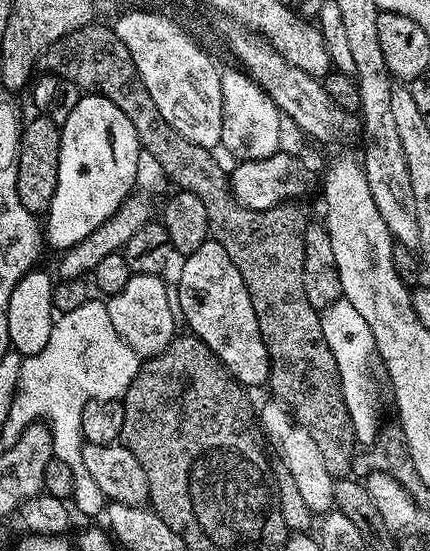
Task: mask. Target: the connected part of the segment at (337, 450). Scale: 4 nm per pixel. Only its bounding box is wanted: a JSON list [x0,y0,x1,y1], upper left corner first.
[37,23,357,479]

